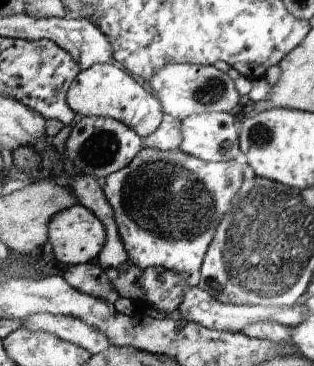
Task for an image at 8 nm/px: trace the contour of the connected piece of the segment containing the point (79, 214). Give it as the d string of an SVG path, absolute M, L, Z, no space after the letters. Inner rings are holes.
M73 205L63 210L53 218L49 226L48 244L51 247L49 255L59 264L69 264L70 267L91 263L91 260L100 256L108 240L108 231L97 215L83 205Z

